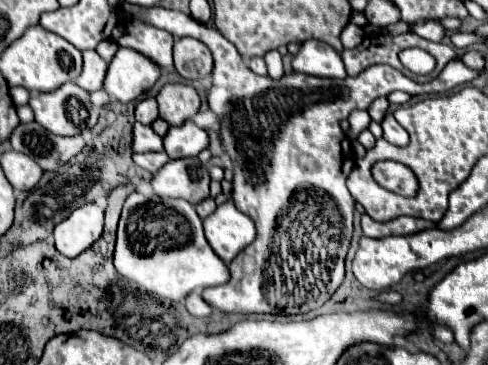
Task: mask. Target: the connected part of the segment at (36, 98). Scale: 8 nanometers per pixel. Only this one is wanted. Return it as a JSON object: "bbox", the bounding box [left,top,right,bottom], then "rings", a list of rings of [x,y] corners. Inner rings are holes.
{"bbox":[29,82,97,136],"rings":[[[67,82],[61,88],[45,94],[33,94],[29,106],[35,112],[35,122],[57,136],[77,136],[83,130],[91,130],[97,124],[97,110],[89,102],[89,94],[81,90],[75,82]]]}

